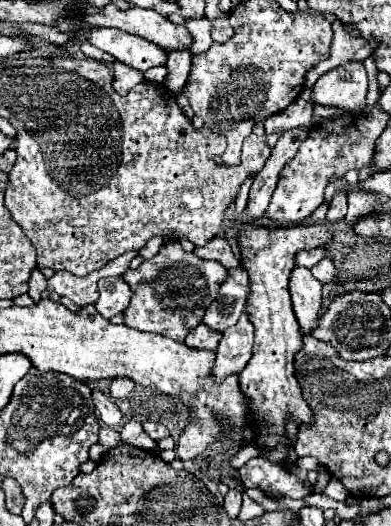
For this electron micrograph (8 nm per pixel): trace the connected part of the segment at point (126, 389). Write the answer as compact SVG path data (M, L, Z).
M114 378L110 384L110 398L126 398L134 390L134 382L128 378Z

